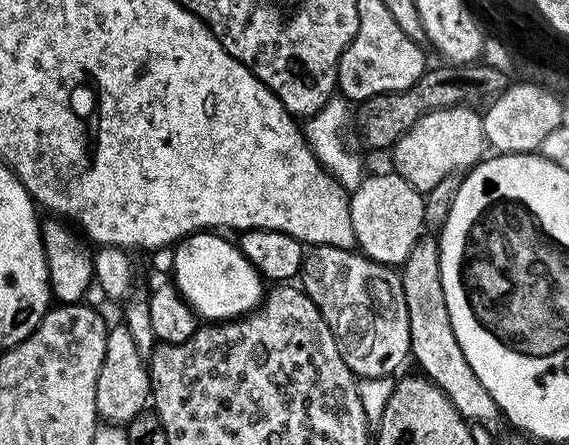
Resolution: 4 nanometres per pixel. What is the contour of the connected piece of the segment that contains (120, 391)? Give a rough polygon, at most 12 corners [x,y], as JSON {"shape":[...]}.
{"shape":[[125,327],[108,328],[97,411],[126,426],[148,408],[151,371]]}

